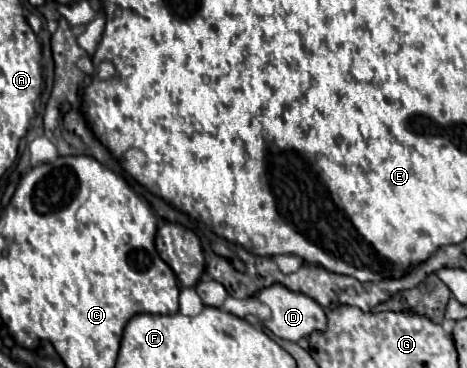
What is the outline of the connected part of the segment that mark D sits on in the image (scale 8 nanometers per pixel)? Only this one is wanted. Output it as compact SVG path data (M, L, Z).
M274 284L266 290L260 290L256 300L270 306L272 318L266 322L266 326L278 338L298 342L300 338L326 330L326 312L304 294L294 294L284 286Z

